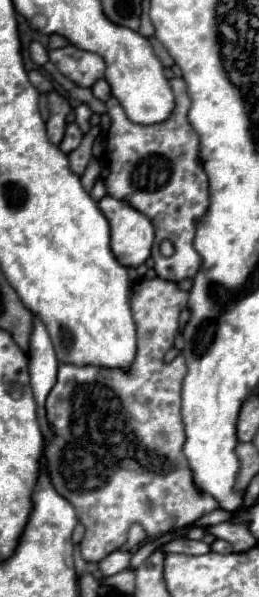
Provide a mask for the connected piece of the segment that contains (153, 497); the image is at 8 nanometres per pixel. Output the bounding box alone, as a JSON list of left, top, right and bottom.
[45,276,217,562]

